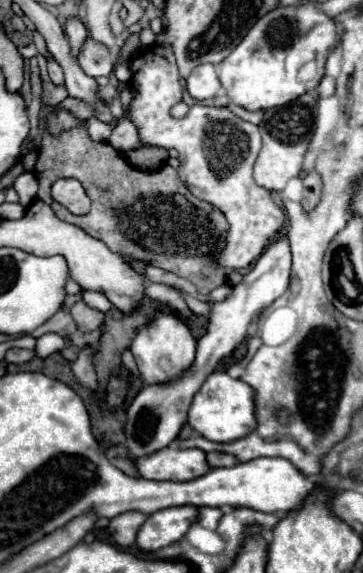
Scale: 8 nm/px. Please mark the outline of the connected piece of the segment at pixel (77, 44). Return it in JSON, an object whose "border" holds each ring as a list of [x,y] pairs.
{"border":[[[70,17],[70,19],[68,19],[68,23],[66,23],[64,33],[66,33],[66,37],[68,37],[72,57],[76,57],[76,59],[78,59],[78,55],[80,55],[80,51],[82,51],[84,43],[86,43],[86,39],[88,39],[88,31],[86,31],[86,27],[82,25],[82,21],[80,21],[80,19]]]}

